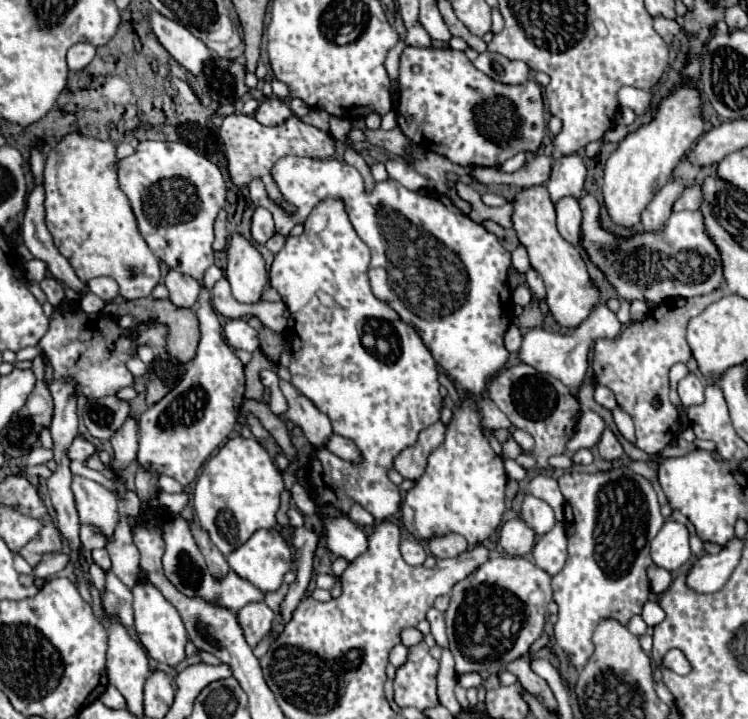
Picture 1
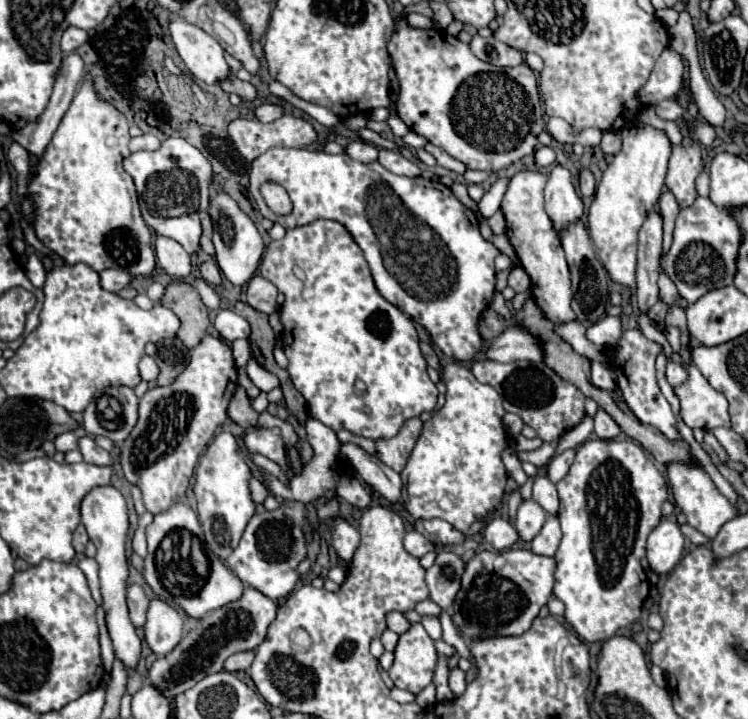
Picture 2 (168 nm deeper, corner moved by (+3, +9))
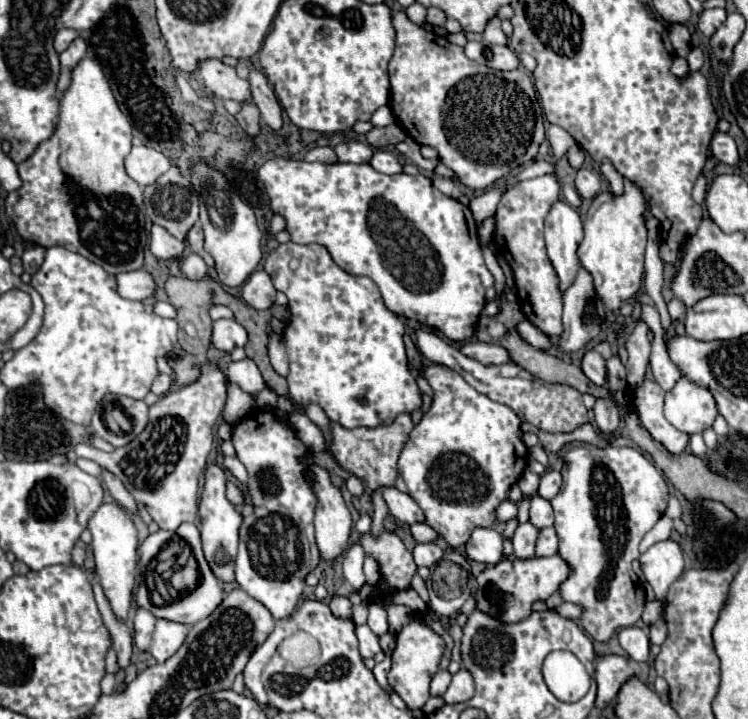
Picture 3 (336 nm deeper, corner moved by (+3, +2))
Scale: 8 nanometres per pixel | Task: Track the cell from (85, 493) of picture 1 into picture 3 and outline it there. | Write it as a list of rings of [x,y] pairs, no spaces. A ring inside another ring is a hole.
[[[103,504],[89,520],[89,530],[93,534],[93,552],[95,552],[95,568],[101,578],[101,586],[105,596],[111,602],[111,608],[117,618],[127,620],[131,602],[133,602],[133,578],[137,568],[137,530],[129,518],[129,514],[117,504]]]

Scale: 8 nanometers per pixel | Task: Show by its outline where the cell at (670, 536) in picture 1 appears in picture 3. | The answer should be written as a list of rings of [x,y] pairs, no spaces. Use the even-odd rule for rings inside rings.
[[[665,540],[651,546],[647,552],[641,554],[641,572],[645,582],[653,588],[657,600],[665,600],[669,586],[681,576],[683,572],[683,554],[677,542]]]

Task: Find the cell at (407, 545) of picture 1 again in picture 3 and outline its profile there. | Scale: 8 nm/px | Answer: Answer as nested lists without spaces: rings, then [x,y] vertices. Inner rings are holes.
[[[433,542],[417,544],[415,550],[413,550],[413,558],[415,558],[417,566],[431,568],[431,566],[435,566],[443,558],[443,550],[437,544],[433,544]]]

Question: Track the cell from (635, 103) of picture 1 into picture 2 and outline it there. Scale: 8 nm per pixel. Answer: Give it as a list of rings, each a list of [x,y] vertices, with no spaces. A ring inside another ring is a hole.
[[[665,49],[661,53],[661,59],[655,63],[649,81],[639,89],[637,99],[645,107],[653,107],[665,99],[677,97],[683,85],[683,71],[685,65],[681,55],[675,49]]]

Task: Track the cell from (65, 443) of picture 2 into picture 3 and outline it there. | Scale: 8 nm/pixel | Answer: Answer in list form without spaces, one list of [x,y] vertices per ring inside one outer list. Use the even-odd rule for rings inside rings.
[[[203,364],[201,378],[195,384],[183,386],[177,392],[171,390],[157,404],[149,408],[147,428],[127,446],[103,452],[91,444],[79,444],[75,454],[101,464],[115,474],[131,496],[143,504],[161,530],[175,532],[183,522],[195,522],[197,518],[197,492],[199,476],[205,470],[207,454],[213,448],[211,428],[221,416],[227,398],[225,376],[217,364]]]

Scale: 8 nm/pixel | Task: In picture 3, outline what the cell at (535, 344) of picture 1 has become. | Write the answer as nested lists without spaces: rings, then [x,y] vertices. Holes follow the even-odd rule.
[[[463,342],[459,346],[459,350],[481,362],[481,364],[505,364],[507,362],[507,352],[503,352],[503,348],[499,348],[497,344],[485,344],[485,342]]]

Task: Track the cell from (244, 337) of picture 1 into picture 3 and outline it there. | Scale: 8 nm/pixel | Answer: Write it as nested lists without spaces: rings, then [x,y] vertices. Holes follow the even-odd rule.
[[[235,320],[213,322],[213,346],[223,352],[231,352],[237,346],[245,346],[247,332]]]

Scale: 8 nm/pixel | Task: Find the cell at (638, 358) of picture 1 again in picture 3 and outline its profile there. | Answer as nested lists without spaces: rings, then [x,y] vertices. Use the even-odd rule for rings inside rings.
[[[645,380],[643,386],[631,388],[635,412],[641,420],[641,424],[647,428],[647,432],[663,444],[673,456],[679,456],[687,452],[689,436],[685,432],[679,432],[665,416],[663,416],[663,396],[665,390],[659,388],[659,384]]]

